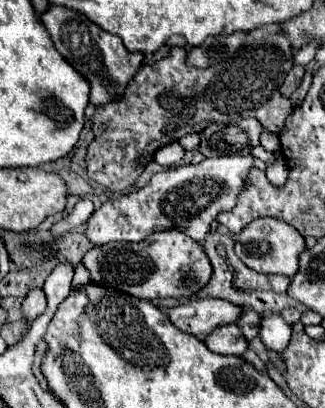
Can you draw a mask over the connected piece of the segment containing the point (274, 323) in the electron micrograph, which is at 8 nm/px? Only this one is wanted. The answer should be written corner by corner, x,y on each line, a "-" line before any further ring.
269,313
259,323
259,337
267,349
281,353
289,345
291,327
283,321
281,313

